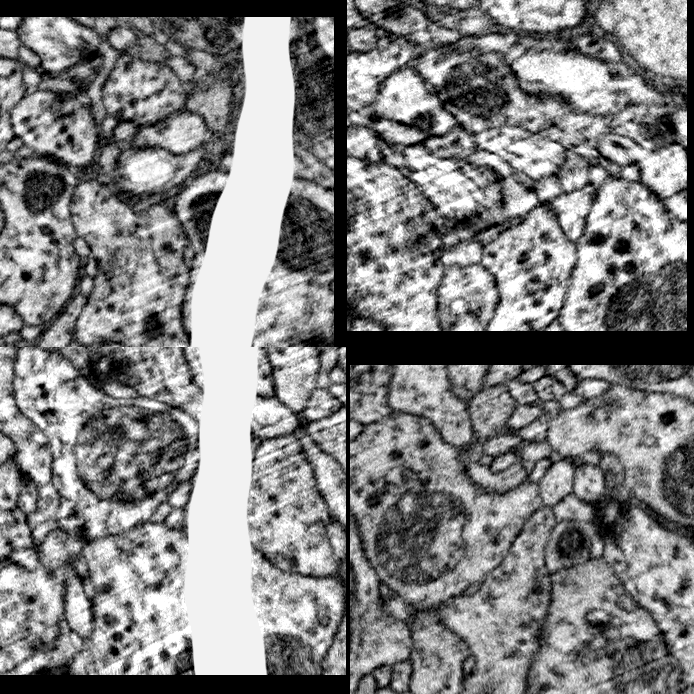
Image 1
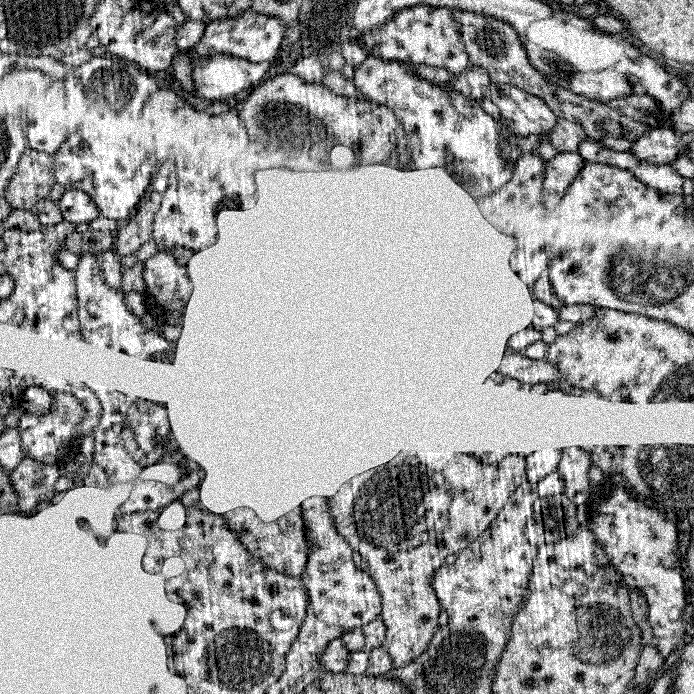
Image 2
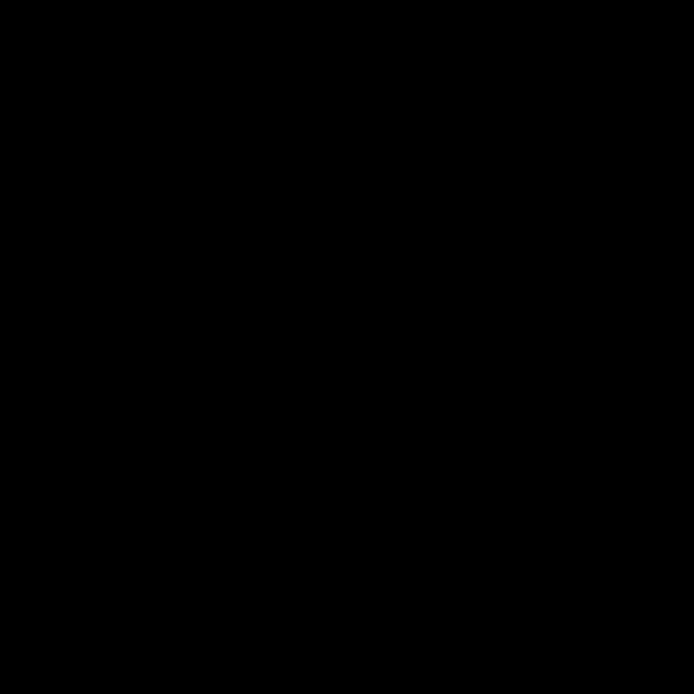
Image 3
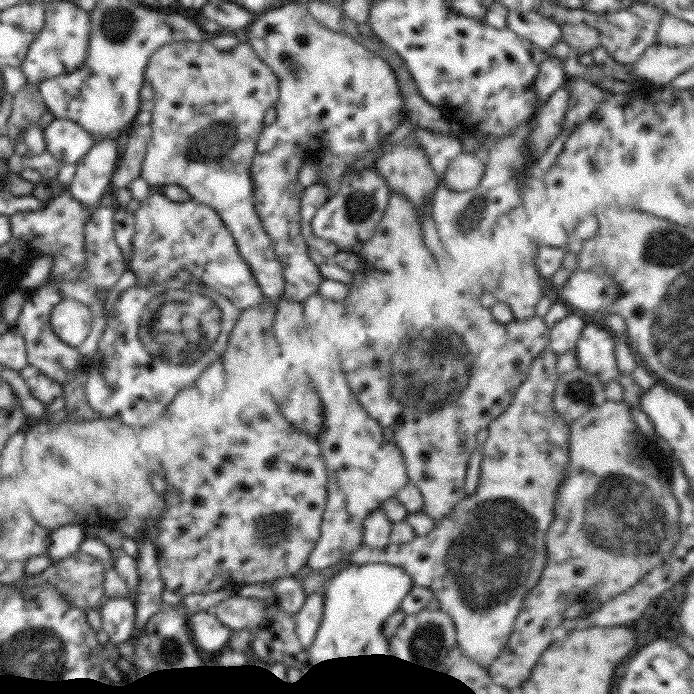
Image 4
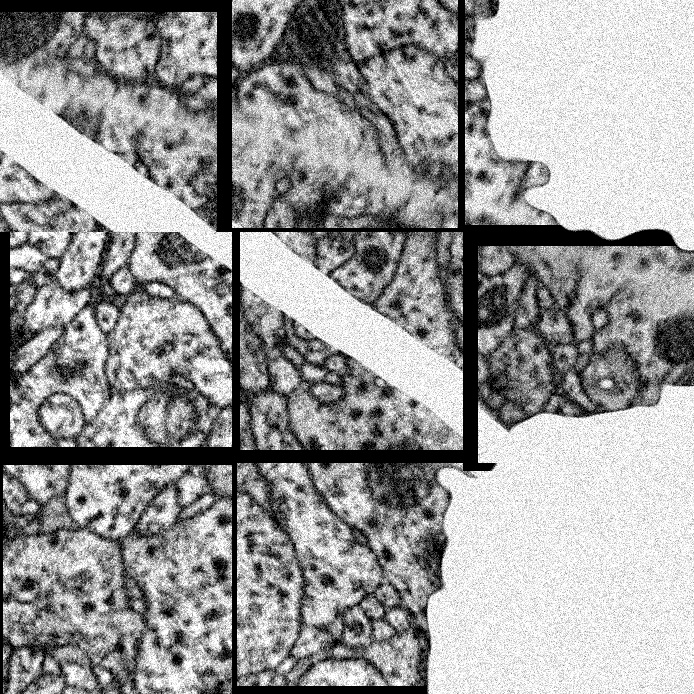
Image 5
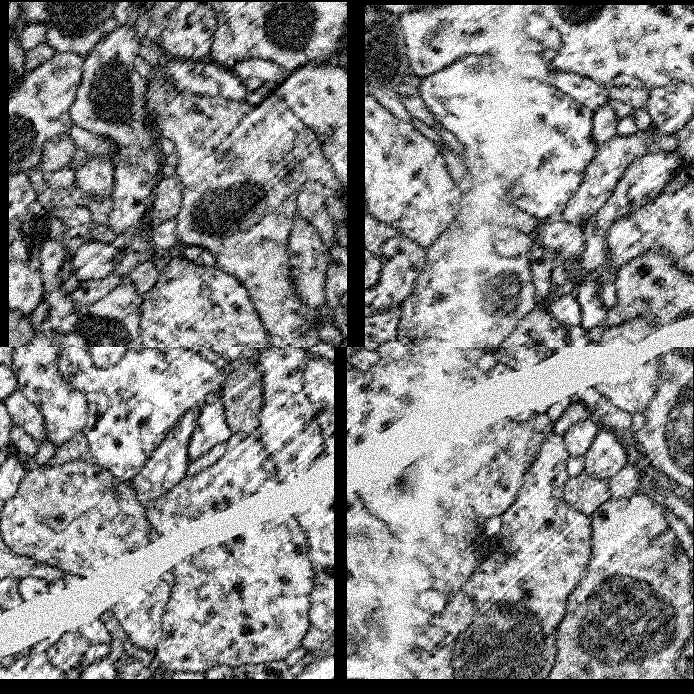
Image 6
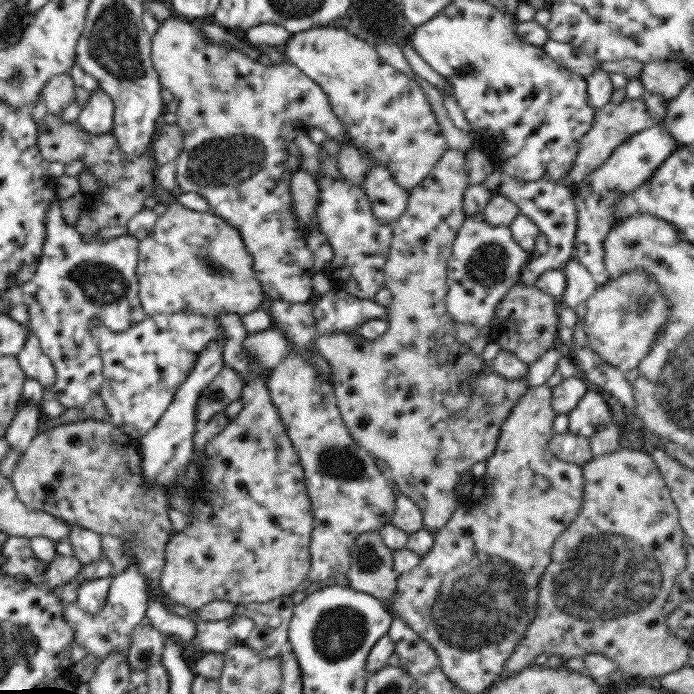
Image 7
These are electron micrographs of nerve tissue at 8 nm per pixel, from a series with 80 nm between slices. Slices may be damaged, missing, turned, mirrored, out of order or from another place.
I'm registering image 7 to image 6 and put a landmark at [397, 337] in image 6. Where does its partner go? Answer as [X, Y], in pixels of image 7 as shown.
[382, 279]

